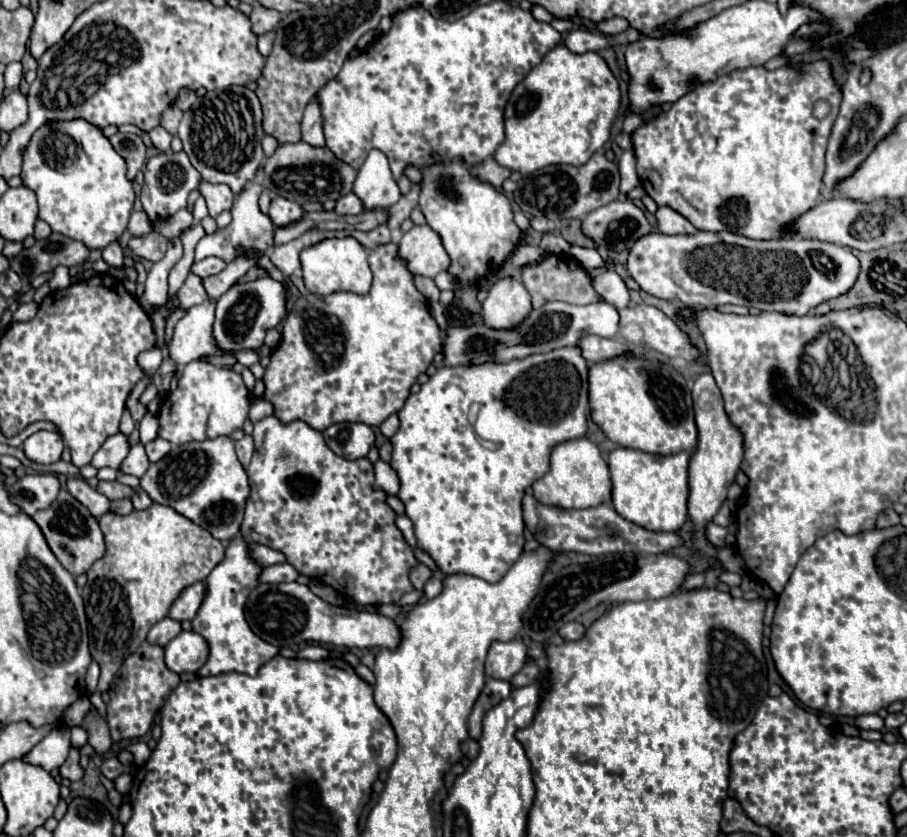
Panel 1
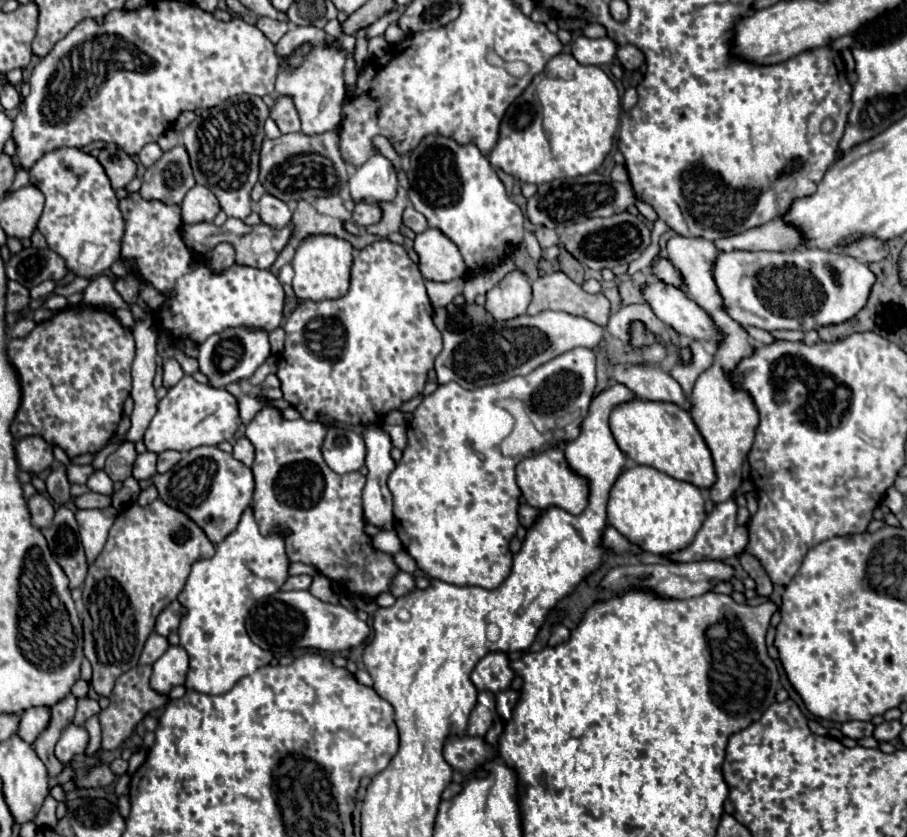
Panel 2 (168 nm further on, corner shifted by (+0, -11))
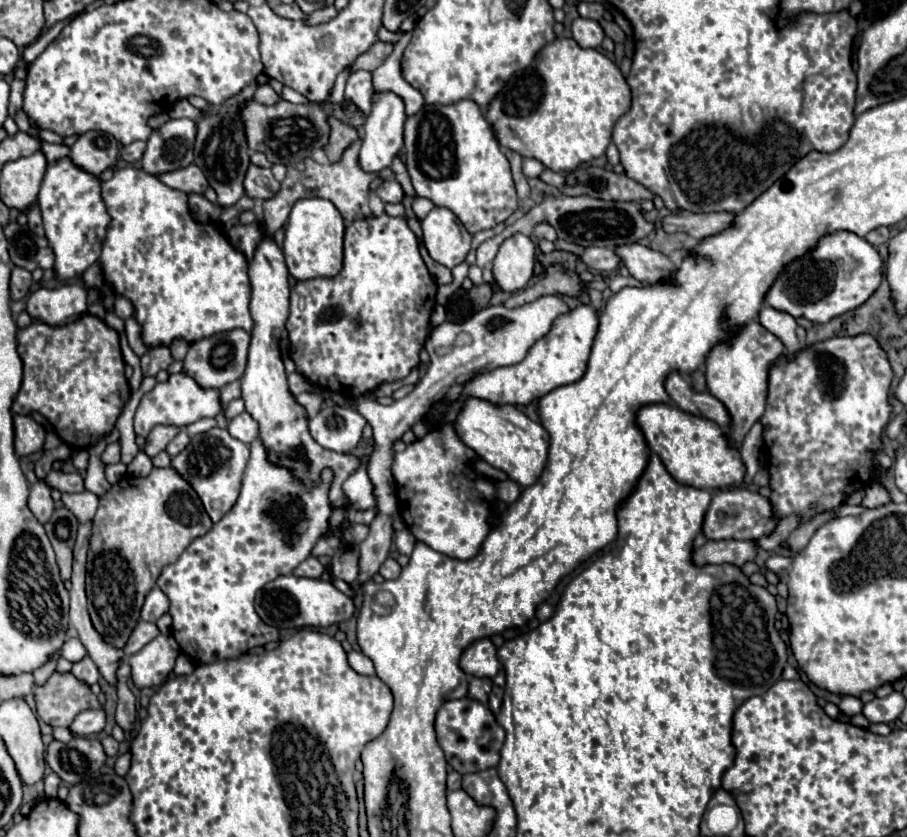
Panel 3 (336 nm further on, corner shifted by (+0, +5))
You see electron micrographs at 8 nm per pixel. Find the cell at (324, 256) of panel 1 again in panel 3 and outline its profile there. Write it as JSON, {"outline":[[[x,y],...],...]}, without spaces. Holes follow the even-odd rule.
{"outline":[[[324,198],[298,200],[290,212],[284,238],[284,256],[290,274],[296,280],[328,278],[342,270],[342,244],[344,244],[344,220],[336,206]]]}

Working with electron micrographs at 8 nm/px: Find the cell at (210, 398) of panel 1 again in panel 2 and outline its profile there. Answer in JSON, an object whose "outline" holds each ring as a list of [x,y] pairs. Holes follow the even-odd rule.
{"outline":[[[184,376],[158,402],[158,412],[144,434],[144,444],[156,454],[164,450],[188,452],[198,446],[216,446],[234,436],[238,422],[238,402],[226,388],[212,388],[196,382],[192,376]]]}

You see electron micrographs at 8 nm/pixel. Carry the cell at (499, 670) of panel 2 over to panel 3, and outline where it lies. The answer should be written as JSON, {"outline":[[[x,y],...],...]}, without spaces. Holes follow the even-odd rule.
{"outline":[[[482,638],[470,644],[460,658],[460,666],[466,674],[478,676],[478,678],[494,678],[502,668],[496,646],[488,638]]]}

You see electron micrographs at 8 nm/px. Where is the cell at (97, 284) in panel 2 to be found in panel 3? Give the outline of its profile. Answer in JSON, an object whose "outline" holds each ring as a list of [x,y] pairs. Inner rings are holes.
{"outline":[[[62,284],[58,288],[38,288],[26,302],[26,312],[52,326],[62,326],[86,312],[88,292],[82,284]]]}

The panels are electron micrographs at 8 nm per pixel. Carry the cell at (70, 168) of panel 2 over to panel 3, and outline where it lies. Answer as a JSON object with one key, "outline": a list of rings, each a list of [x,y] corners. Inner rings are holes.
{"outline":[[[68,156],[50,162],[46,168],[46,176],[38,194],[38,206],[44,218],[46,238],[54,250],[54,268],[60,280],[74,278],[82,274],[90,264],[100,258],[100,248],[106,236],[106,228],[110,224],[110,216],[104,208],[104,200],[100,196],[100,178],[84,172],[84,168],[76,168]],[[94,230],[96,238],[88,240],[88,232]]]}

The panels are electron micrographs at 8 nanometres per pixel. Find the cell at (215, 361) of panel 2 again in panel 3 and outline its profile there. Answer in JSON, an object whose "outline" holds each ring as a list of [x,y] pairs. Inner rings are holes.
{"outline":[[[234,328],[232,332],[218,332],[216,336],[208,336],[208,340],[198,340],[196,344],[190,346],[184,358],[184,372],[188,372],[200,386],[220,390],[224,384],[242,378],[248,360],[250,338],[252,338],[250,332]]]}

